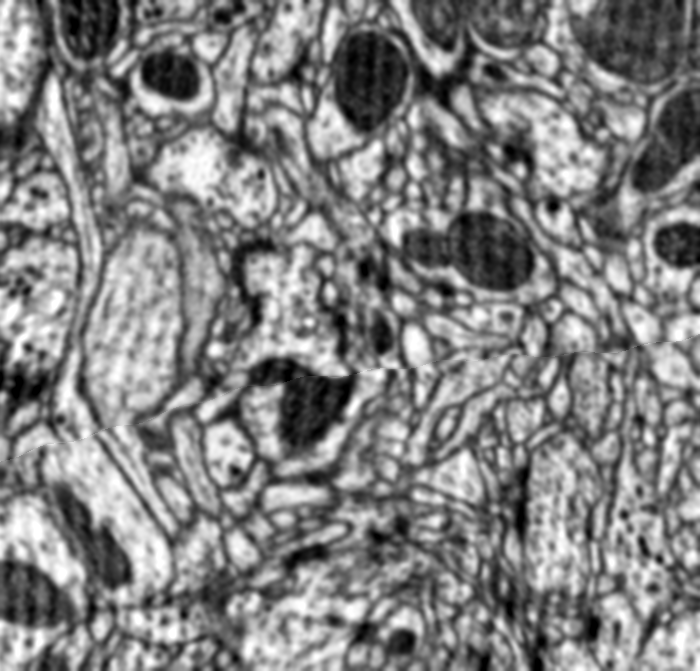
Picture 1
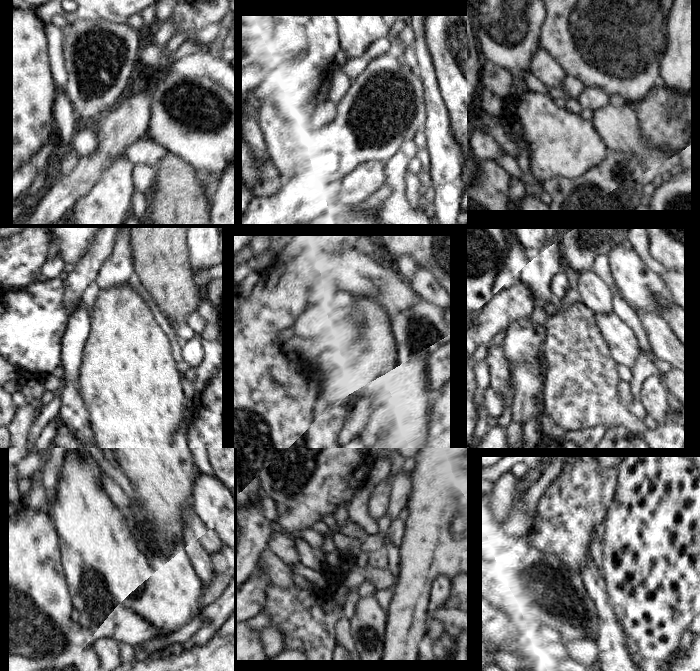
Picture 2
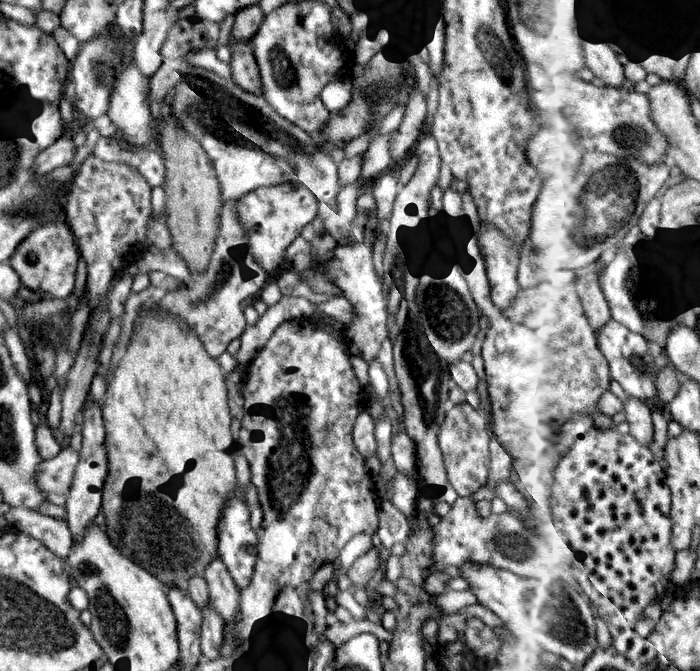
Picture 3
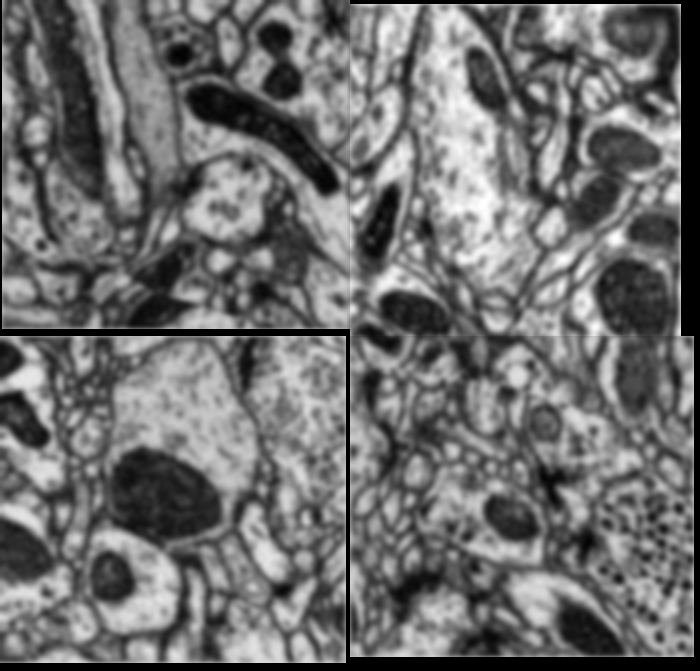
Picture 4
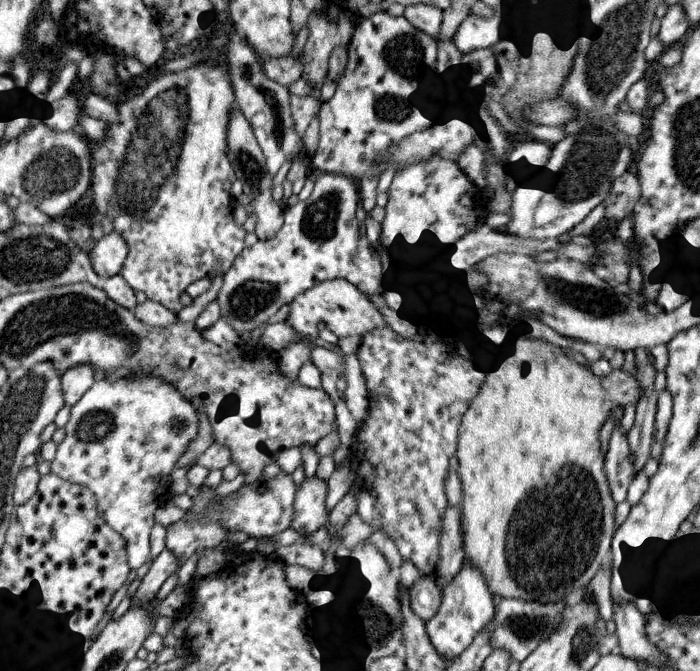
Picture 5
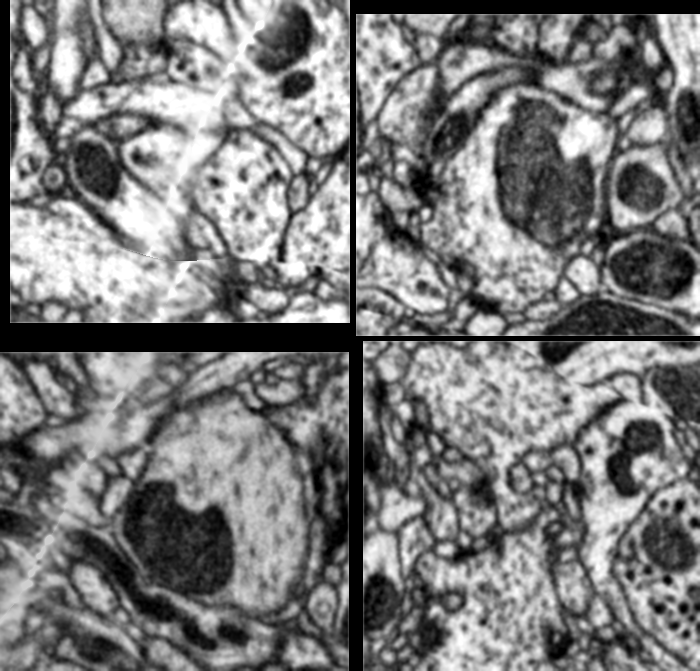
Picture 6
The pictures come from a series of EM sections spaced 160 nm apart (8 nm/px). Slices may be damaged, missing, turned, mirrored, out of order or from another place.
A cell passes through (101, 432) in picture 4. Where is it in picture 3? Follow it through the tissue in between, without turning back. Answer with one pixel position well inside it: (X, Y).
(56, 476)

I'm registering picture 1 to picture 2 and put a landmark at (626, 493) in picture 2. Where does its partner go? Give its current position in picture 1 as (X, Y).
(601, 504)

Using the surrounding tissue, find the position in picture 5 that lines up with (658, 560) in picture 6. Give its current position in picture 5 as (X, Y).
(68, 564)

